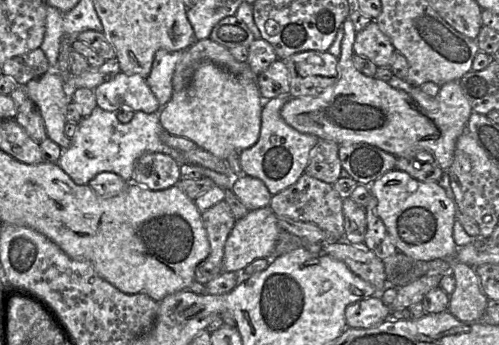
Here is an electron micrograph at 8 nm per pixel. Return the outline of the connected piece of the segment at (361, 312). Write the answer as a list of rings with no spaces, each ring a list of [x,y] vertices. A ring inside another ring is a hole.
[[[375,295],[348,305],[345,309],[346,324],[349,328],[371,328],[388,320],[391,312],[390,307],[382,302],[380,296]]]

